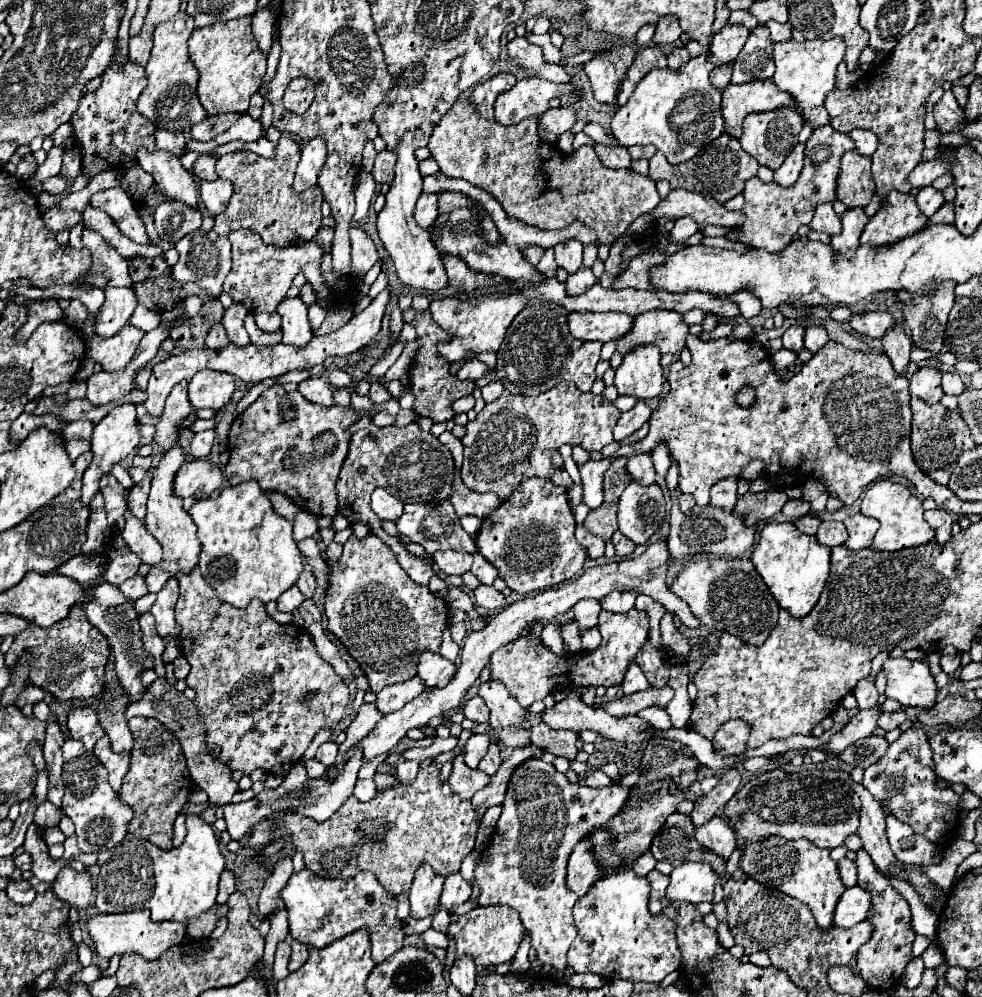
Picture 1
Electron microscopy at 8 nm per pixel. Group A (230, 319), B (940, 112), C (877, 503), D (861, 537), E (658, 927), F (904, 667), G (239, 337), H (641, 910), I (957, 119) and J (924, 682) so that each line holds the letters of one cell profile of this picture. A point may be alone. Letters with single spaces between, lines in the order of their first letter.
A G
B I
C
D
E H
F J

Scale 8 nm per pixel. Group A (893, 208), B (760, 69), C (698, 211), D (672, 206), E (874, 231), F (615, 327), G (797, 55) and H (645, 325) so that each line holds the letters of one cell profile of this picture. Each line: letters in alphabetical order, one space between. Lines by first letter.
A E
B
C D
F
G
H

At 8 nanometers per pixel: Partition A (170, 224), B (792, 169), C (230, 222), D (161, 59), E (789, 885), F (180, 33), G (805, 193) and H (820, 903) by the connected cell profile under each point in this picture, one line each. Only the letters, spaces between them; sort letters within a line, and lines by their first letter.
A
B
C
D F
E H
G

